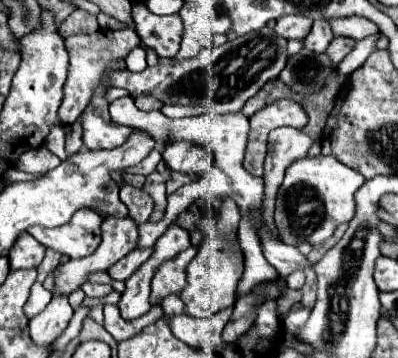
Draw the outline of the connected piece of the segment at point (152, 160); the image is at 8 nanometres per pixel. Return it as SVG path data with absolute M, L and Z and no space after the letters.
M152 150L138 166L134 166L134 168L128 168L126 172L130 172L130 174L142 174L142 176L148 176L150 172L154 172L154 168L158 166L158 162L160 162L160 150Z

